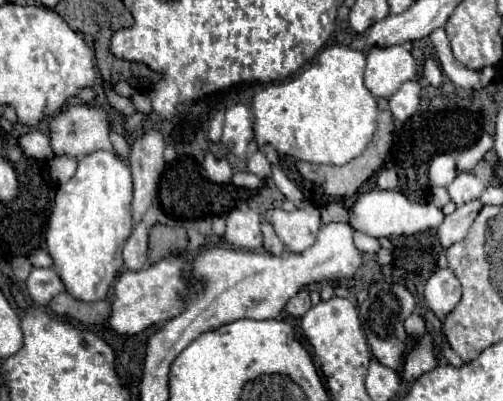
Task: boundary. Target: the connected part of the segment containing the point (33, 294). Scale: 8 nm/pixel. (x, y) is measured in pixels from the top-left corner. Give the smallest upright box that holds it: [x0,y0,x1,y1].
[24,268,64,306]

